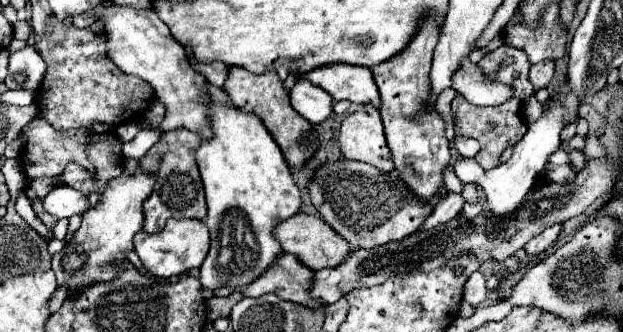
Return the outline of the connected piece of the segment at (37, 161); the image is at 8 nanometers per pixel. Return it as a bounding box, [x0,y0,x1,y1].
[21,117,93,199]

